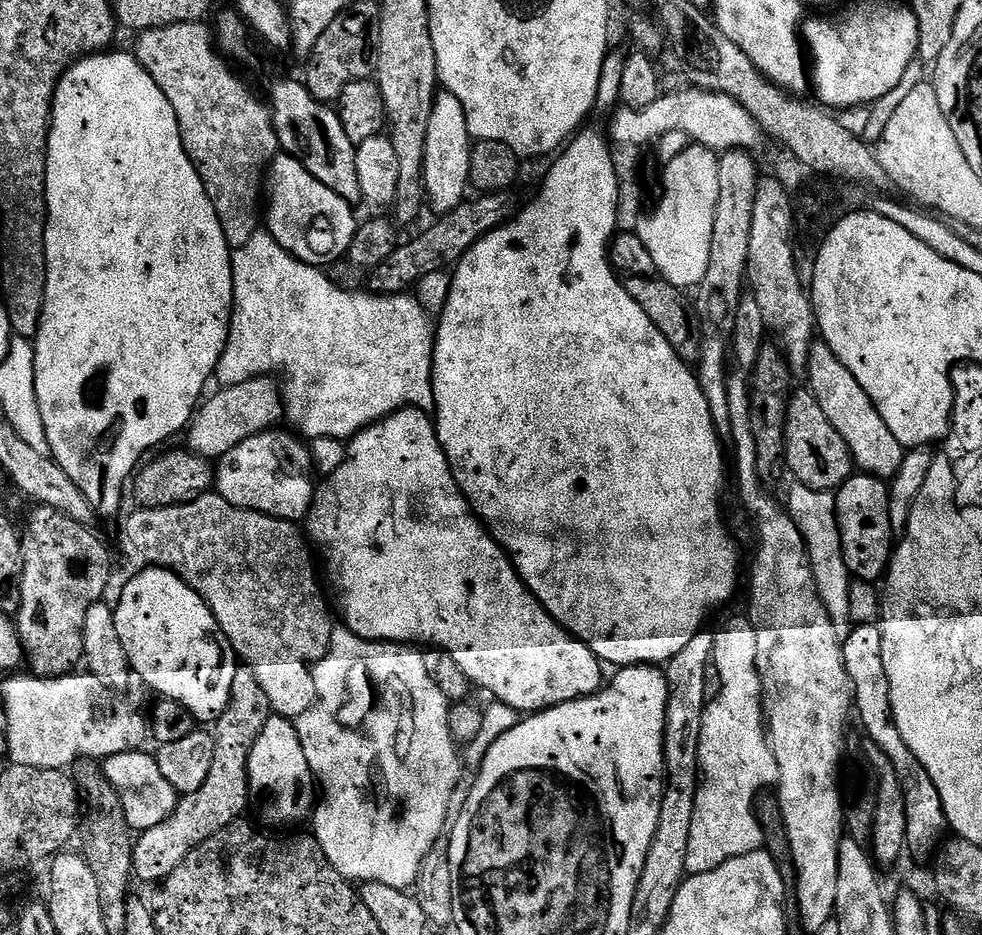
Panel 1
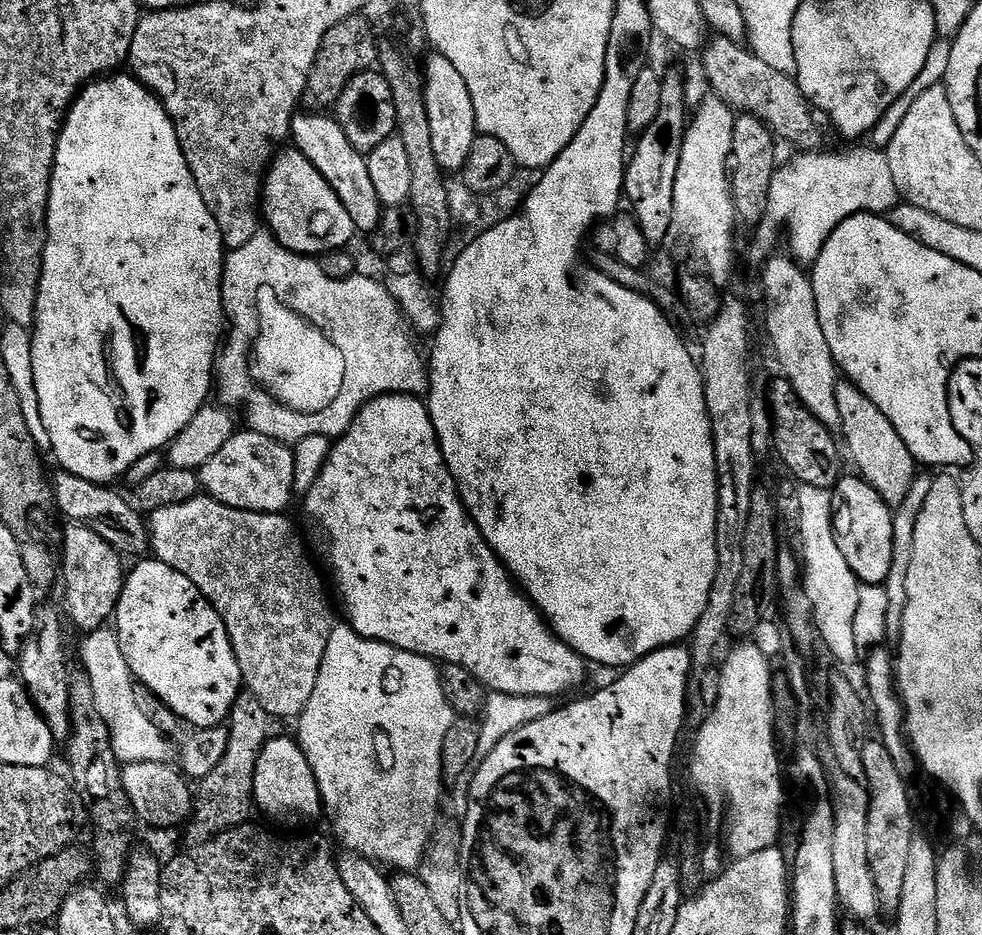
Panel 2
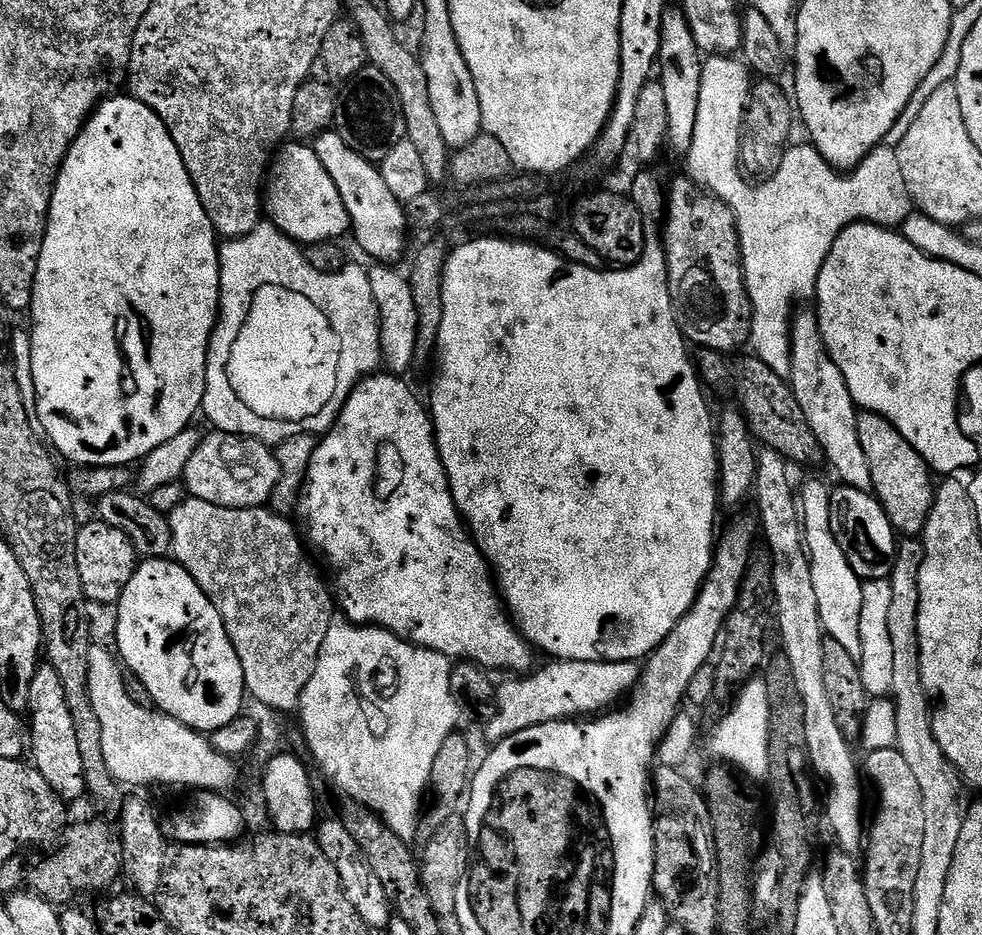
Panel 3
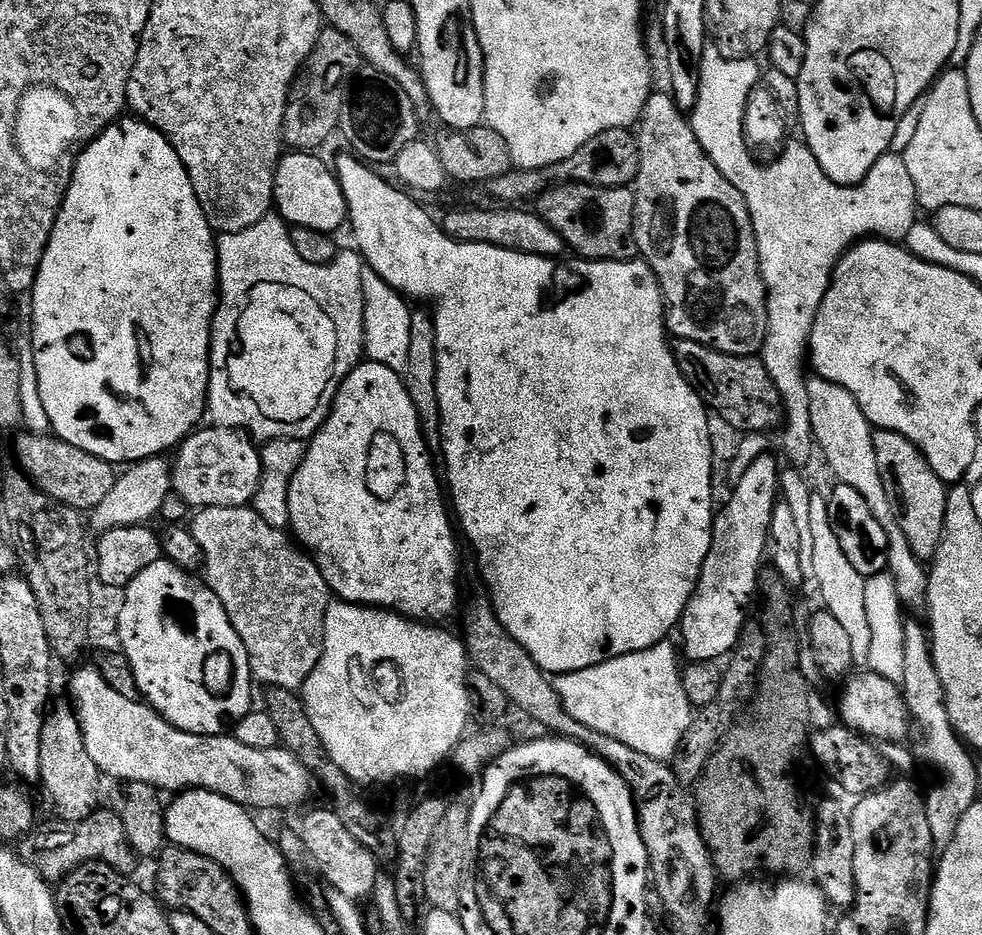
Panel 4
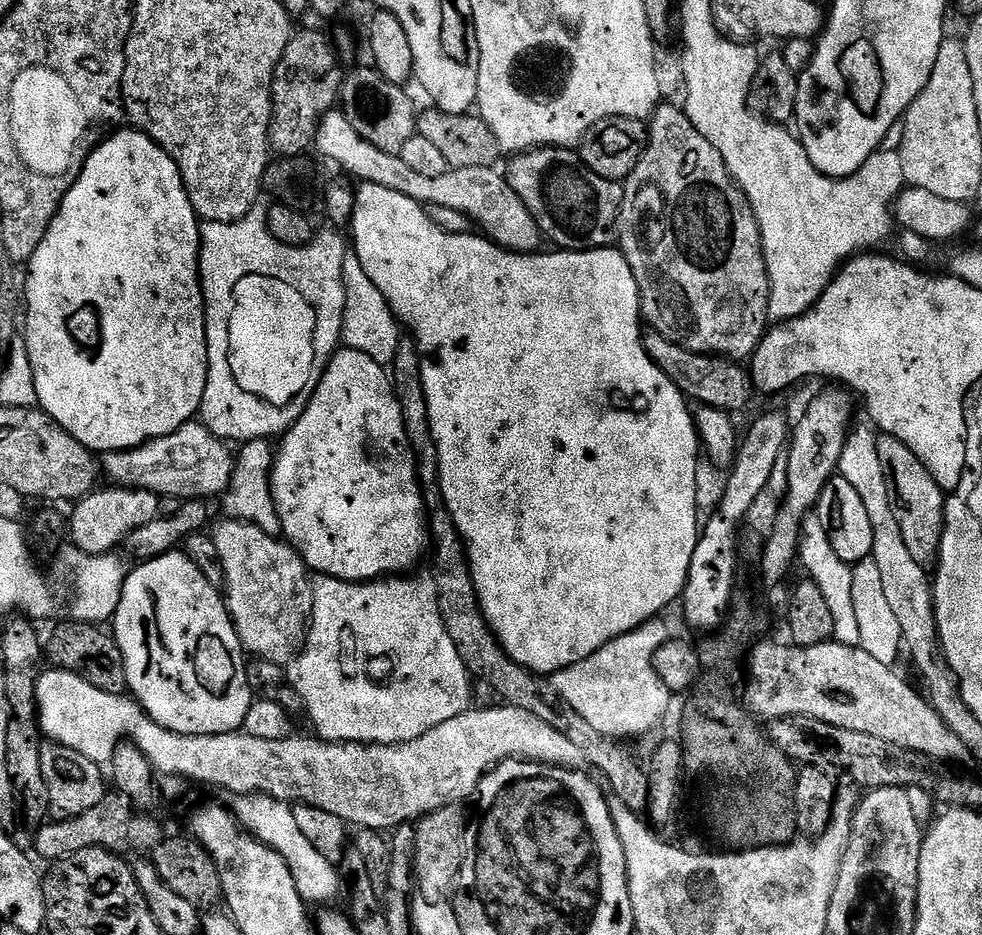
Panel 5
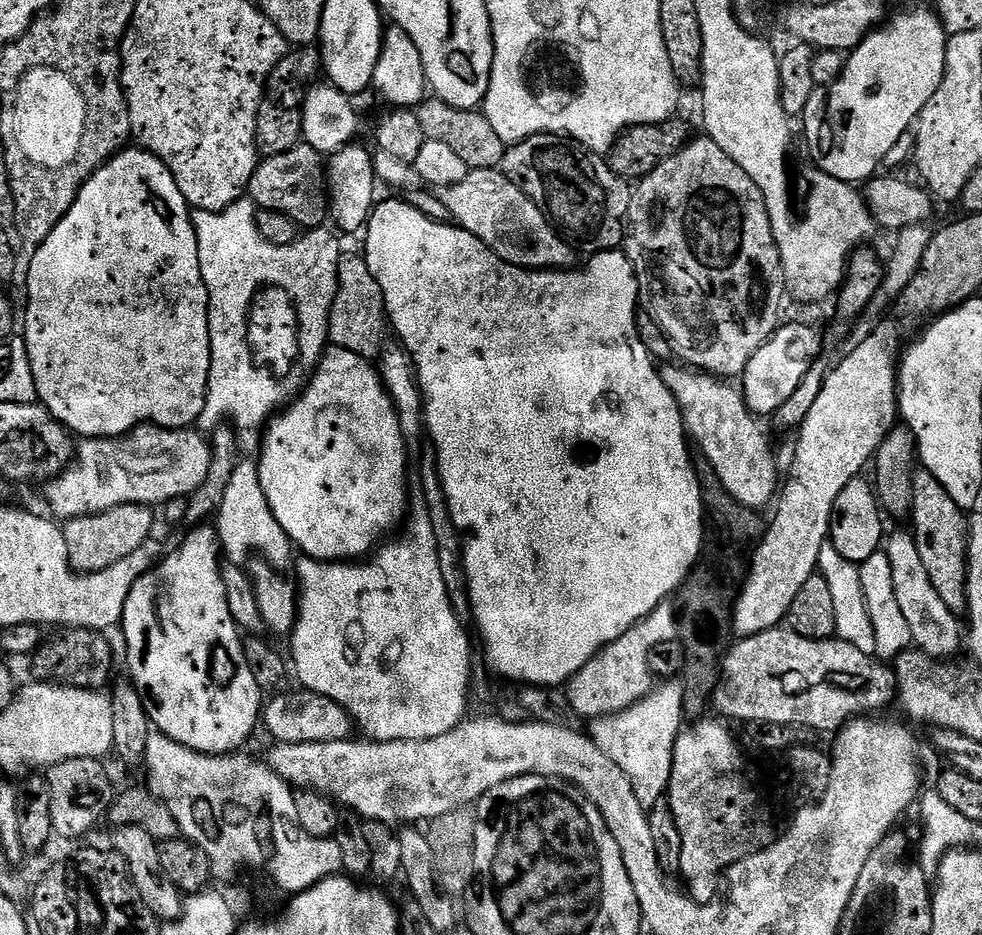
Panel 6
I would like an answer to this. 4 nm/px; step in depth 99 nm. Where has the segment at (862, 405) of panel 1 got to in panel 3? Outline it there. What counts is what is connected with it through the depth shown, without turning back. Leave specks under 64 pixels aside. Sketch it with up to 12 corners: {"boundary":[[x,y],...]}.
{"boundary":[[861,411],[872,492],[897,533],[928,524],[934,476],[886,418]]}

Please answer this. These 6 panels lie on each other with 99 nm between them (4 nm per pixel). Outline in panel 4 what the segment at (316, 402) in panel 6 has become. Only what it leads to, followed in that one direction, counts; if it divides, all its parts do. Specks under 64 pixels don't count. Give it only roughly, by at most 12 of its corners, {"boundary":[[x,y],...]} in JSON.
{"boundary":[[359,364],[290,528],[333,597],[444,622],[460,556],[401,373]]}

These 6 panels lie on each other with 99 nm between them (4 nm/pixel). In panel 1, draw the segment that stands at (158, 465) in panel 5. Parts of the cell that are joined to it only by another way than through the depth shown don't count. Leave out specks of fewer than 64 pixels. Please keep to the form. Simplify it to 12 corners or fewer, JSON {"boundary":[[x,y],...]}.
{"boundary":[[299,435],[246,438],[214,468],[230,506],[300,522],[312,454]]}

